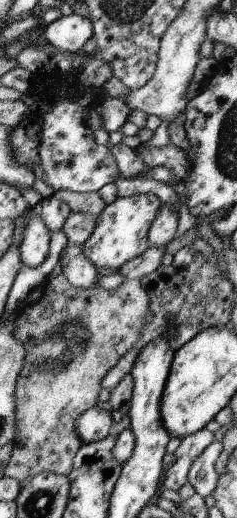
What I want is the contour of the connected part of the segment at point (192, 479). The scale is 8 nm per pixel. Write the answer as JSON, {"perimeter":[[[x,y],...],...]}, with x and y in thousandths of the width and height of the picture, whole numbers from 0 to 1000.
{"perimeter":[[[899,847],[899,853],[814,888],[785,915],[797,934],[814,940],[819,950],[865,961],[895,954],[911,940],[916,913],[899,905],[899,896],[932,873],[932,853]]]}

